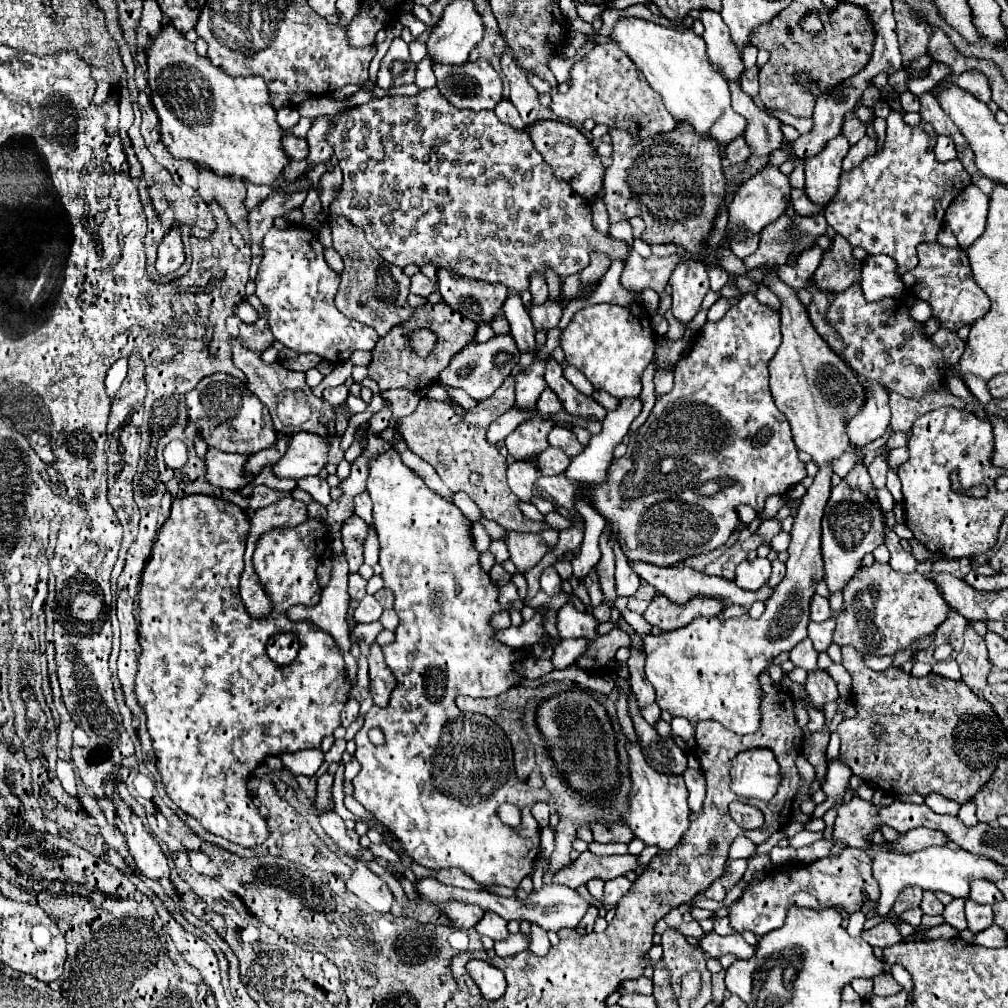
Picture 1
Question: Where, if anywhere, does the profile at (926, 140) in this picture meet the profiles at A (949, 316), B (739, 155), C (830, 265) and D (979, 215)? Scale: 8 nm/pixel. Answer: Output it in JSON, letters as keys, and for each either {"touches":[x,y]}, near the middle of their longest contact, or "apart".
{"A":{"touches":[917,252]},"B":"apart","C":{"touches":[845,239]},"D":{"touches":[953,201]}}

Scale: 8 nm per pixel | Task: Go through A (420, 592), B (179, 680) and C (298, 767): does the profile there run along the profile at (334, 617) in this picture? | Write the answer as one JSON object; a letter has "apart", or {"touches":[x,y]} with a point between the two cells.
{"A":"apart","B":{"touches":[312,621]},"C":"apart"}

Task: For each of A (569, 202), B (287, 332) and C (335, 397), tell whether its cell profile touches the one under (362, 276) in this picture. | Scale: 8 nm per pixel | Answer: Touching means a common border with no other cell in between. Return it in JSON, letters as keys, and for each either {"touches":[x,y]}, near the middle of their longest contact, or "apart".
{"A":{"touches":[368,241]},"B":{"touches":[346,315]},"C":"apart"}

